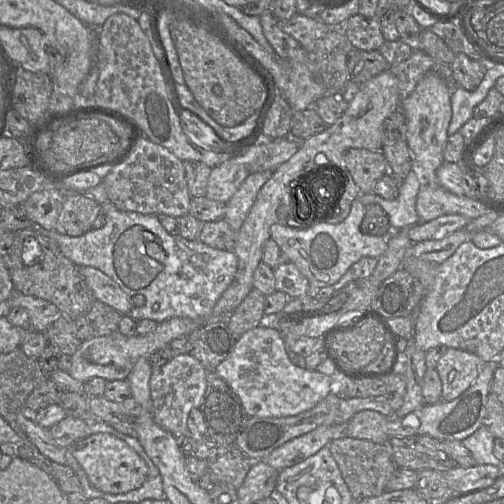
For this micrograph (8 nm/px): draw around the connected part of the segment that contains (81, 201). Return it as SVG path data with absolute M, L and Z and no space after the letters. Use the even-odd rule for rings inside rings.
M66 192L56 231L71 237L78 237L93 229L102 206L94 199L77 192Z

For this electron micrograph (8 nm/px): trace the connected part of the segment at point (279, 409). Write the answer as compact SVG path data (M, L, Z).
M259 325L241 335L231 354L215 370L239 397L249 417L277 418L298 415L315 407L334 392L332 377L295 366L286 352L281 333Z

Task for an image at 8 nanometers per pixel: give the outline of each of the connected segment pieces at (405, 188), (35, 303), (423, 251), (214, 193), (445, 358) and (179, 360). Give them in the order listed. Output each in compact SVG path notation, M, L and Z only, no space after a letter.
M414 168L408 173L403 182L399 182L399 195L394 200L386 200L375 193L360 194L358 199L367 206L378 204L388 214L393 229L410 228L419 223L416 212L416 199L421 183Z
M14 288L8 300L12 307L24 308L30 317L31 329L46 332L49 325L60 316L59 309L52 303L29 295L24 295Z
M463 228L449 234L441 240L425 240L413 243L407 249L405 257L415 257L440 264L452 256L462 243L472 241L474 234Z
M233 158L226 160L212 168L208 178L206 197L227 203L249 174L244 164L238 163Z
M448 348L436 366L442 382L442 400L454 400L465 392L478 377L483 363L474 353Z
M188 353L174 356L162 367L152 369L150 395L154 421L176 439L189 436L187 419L193 408L201 407L207 388L206 375L206 369Z

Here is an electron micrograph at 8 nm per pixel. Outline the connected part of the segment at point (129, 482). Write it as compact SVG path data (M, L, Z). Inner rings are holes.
M96 433L71 446L73 457L85 471L93 487L107 494L125 494L138 489L149 478L145 461L123 440L108 433Z

